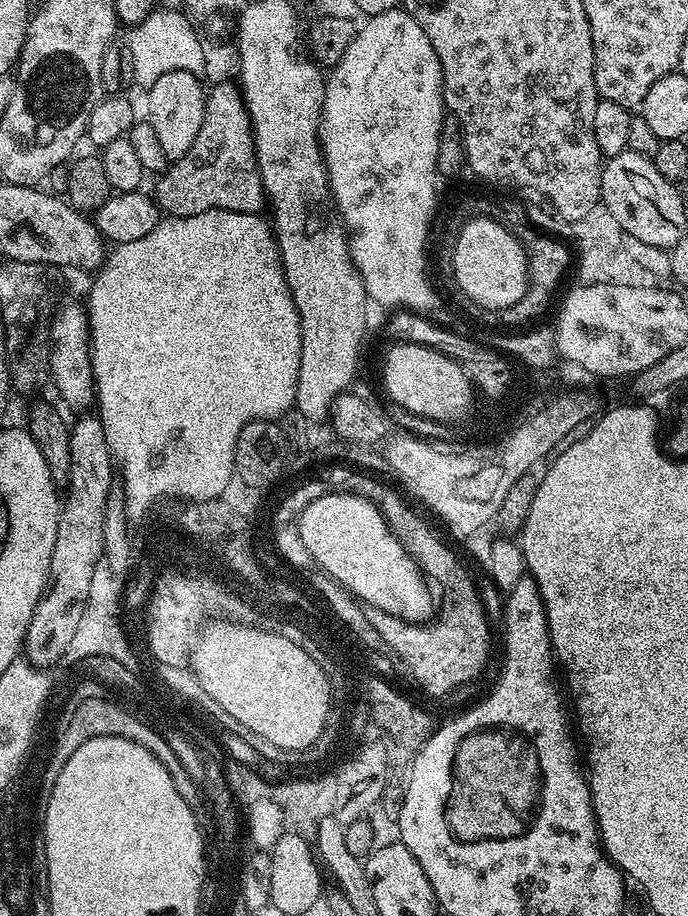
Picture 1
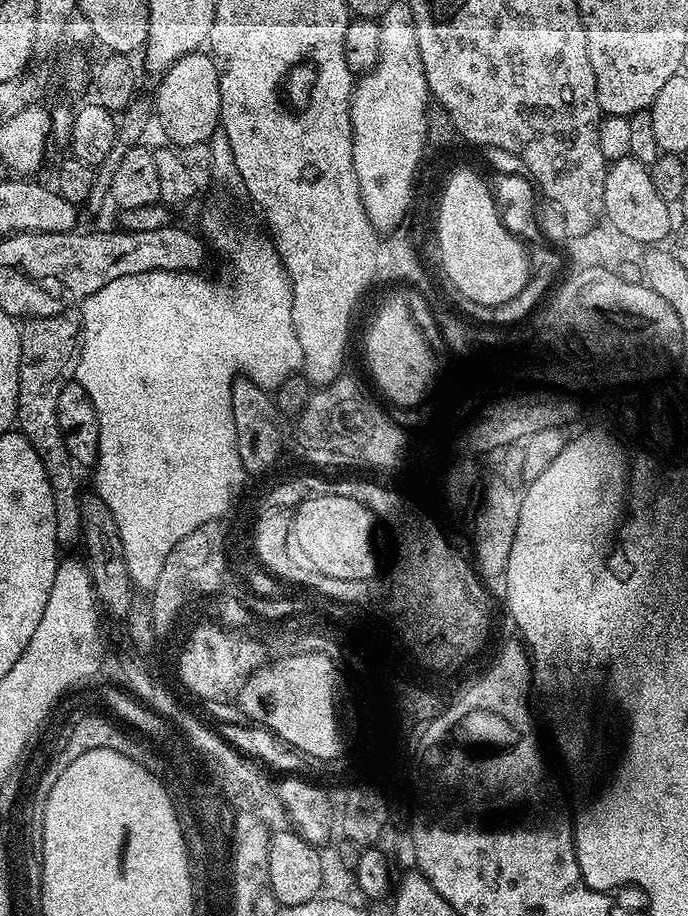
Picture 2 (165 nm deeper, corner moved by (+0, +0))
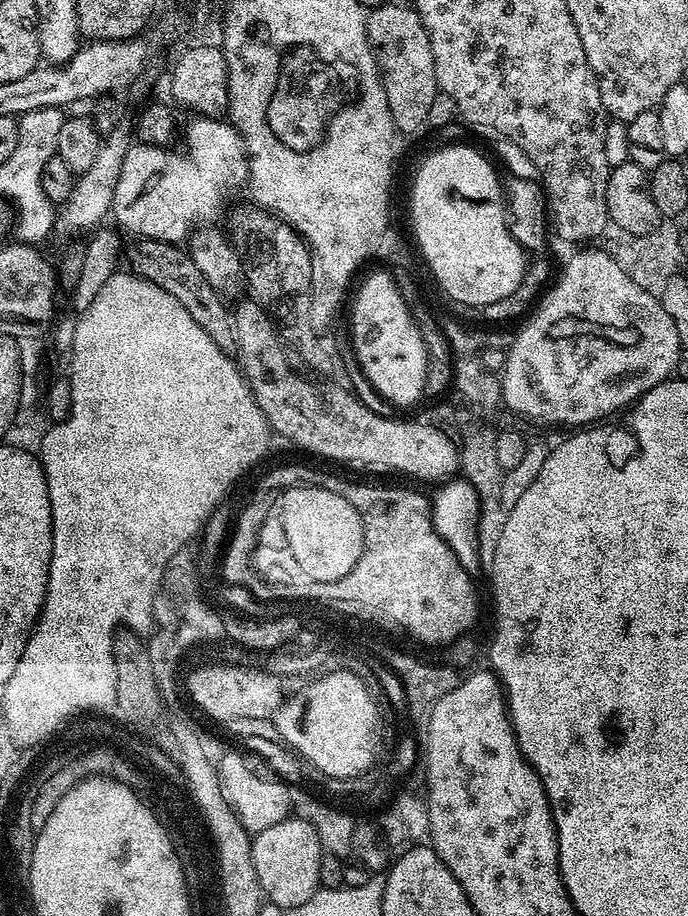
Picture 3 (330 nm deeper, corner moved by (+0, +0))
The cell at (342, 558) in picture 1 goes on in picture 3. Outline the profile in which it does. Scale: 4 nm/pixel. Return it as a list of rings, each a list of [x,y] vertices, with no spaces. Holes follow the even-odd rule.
[[[290,488],[281,491],[279,502],[280,518],[285,527],[286,542],[293,551],[292,560],[306,570],[311,579],[322,582],[334,582],[338,578],[346,578],[350,570],[354,570],[358,558],[364,553],[364,527],[362,518],[346,498],[338,494],[330,494],[325,488]]]

